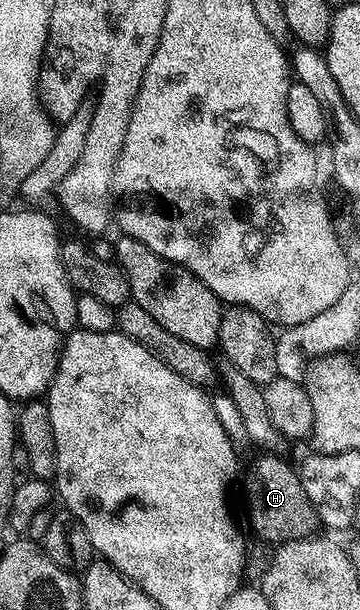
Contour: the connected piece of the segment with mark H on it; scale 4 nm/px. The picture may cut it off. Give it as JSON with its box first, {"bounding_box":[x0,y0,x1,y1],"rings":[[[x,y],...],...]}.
{"bounding_box":[246,452,320,544],"rings":[[[269,452],[254,462],[246,478],[246,498],[250,501],[250,526],[257,537],[271,544],[281,544],[309,538],[319,529],[320,523],[312,508],[312,500],[304,493],[304,484],[297,469],[289,466],[285,457]]]}

